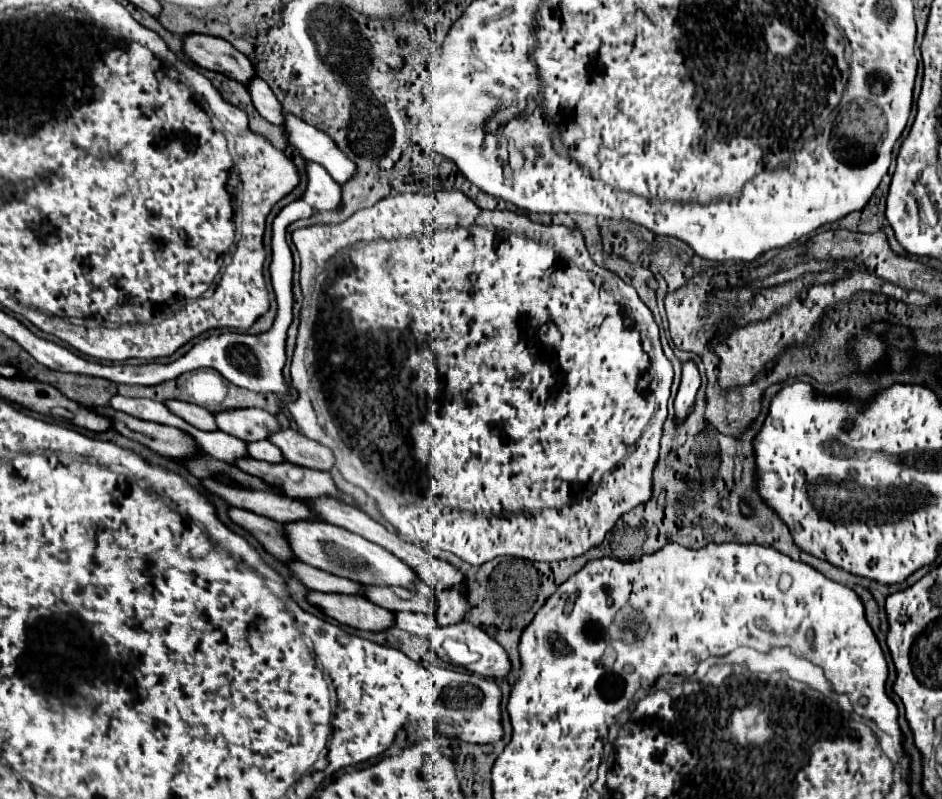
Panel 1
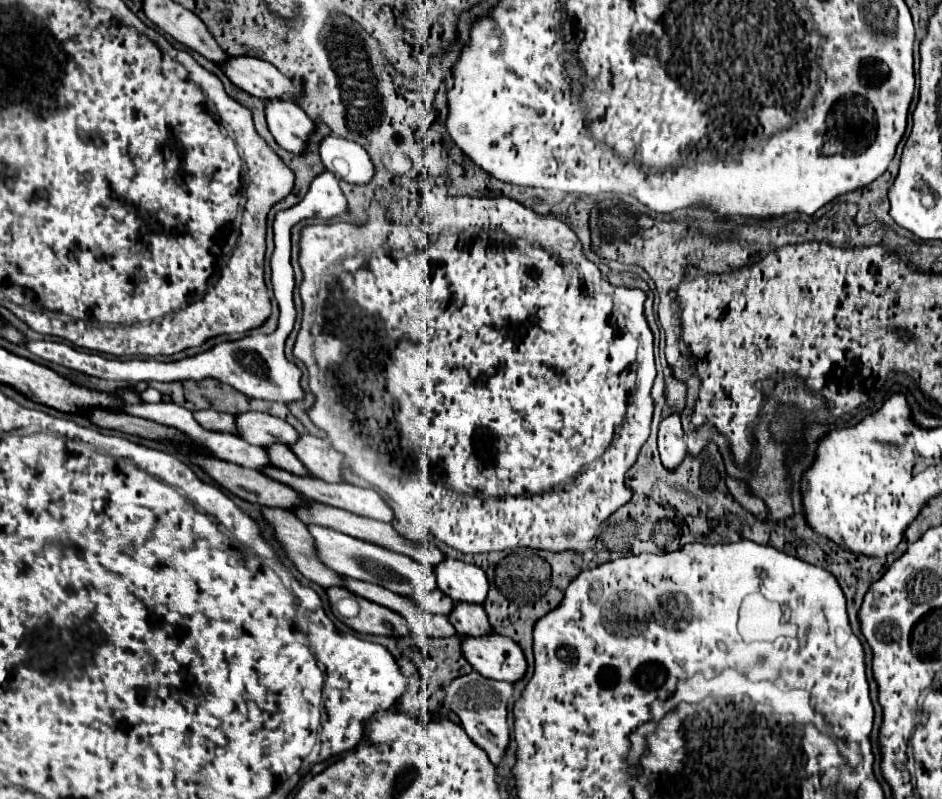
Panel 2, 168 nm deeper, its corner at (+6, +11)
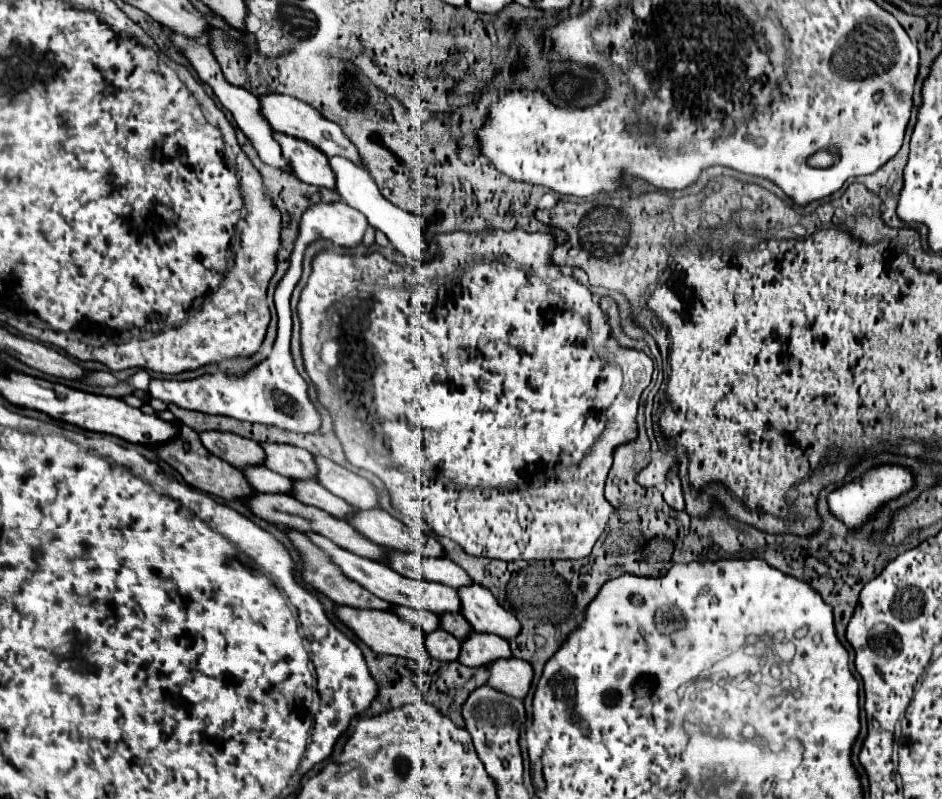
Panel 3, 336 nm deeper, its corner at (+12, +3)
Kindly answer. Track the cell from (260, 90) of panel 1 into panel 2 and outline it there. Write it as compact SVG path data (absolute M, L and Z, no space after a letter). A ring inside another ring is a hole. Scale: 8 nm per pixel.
M266 100L266 120L272 136L288 152L300 154L314 130L312 120L290 100Z

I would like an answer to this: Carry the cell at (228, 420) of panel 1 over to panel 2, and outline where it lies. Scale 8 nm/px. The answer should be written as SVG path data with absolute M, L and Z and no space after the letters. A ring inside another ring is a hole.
M244 412L234 418L238 436L242 436L250 444L264 448L272 442L280 442L290 446L298 440L298 432L282 418L274 418L264 412Z

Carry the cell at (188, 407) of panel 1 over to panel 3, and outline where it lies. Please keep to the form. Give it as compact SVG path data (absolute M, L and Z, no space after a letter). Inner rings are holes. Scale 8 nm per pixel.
M202 432L202 444L220 460L242 470L252 464L264 464L264 448L254 440L246 440L230 432Z

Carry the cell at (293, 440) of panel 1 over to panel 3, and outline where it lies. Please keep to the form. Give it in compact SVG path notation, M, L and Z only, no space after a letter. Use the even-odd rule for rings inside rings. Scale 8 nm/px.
M316 456L316 464L318 464L318 480L326 490L344 498L348 504L352 504L358 510L380 508L378 504L380 494L376 486L370 484L366 478L348 472L346 468L334 464L324 456Z

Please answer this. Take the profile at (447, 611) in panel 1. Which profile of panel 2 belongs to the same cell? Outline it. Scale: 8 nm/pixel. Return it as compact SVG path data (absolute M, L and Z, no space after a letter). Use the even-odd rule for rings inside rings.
M456 602L454 612L450 612L448 616L450 624L456 628L458 634L466 634L466 636L480 636L480 634L488 634L492 632L486 612L480 604L464 604L464 602Z

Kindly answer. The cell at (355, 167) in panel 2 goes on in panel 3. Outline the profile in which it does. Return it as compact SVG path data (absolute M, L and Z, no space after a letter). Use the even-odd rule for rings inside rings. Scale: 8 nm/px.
M334 156L334 158L330 158L330 166L332 166L334 174L336 174L336 190L340 192L342 200L348 206L356 208L358 212L362 212L366 216L366 220L370 222L372 228L384 232L388 236L388 240L392 242L392 246L402 256L420 262L422 254L428 250L428 240L426 240L426 230L424 230L424 218L416 216L416 214L410 214L406 210L400 210L398 206L394 206L392 202L388 202L380 194L380 190L378 190L374 178L370 176L370 172L364 170L364 168L360 168L360 166L356 166L356 164L352 164L348 158Z

